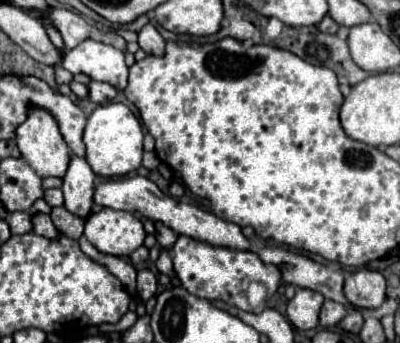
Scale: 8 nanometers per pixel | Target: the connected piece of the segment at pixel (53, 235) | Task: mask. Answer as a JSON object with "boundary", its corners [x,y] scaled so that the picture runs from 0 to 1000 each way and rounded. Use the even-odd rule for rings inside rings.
{"boundary":[[[100,621],[100,627],[80,633],[80,650],[85,650],[85,679],[90,685],[105,685],[115,697],[150,697],[155,691],[155,679],[135,662],[125,627],[105,627]]]}

